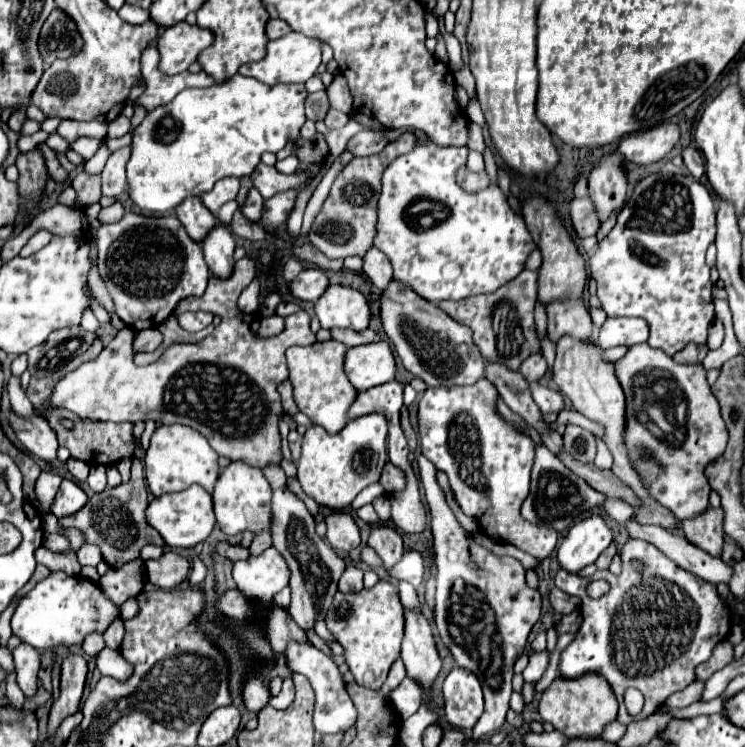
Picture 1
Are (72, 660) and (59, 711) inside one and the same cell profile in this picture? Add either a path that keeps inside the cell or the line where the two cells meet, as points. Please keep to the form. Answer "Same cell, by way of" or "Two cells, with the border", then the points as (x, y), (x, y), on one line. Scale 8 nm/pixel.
Same cell, by way of (78, 668), (64, 700)

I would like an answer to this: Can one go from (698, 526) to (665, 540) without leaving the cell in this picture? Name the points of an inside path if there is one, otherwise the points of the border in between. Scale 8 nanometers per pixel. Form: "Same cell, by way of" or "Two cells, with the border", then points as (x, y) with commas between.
Two cells, with the border (679, 531), (685, 534), (685, 537), (699, 549), (703, 549), (703, 551), (715, 557), (721, 556)

